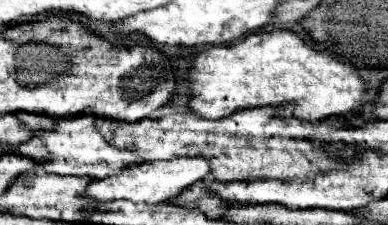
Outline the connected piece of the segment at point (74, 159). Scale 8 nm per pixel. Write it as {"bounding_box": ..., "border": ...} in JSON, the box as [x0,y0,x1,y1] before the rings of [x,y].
{"bounding_box":[17,115,141,179],"border":[[[79,115],[73,119],[55,119],[55,127],[51,131],[35,131],[35,135],[17,147],[17,155],[31,155],[31,159],[43,159],[43,169],[55,175],[75,175],[89,179],[103,179],[107,175],[115,175],[123,171],[129,163],[141,163],[139,153],[129,149],[117,149],[109,145],[93,125],[93,117]]]}

